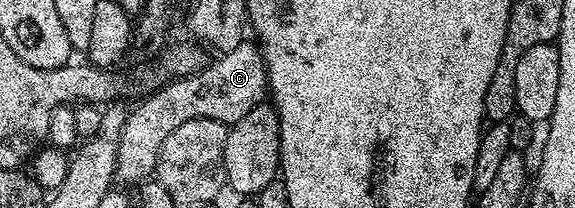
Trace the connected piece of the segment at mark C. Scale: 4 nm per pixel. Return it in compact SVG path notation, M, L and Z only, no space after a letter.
M245 39L238 47L219 54L217 58L190 76L165 82L158 89L153 90L140 105L129 110L126 123L123 124L119 135L118 155L116 156L116 178L121 184L134 187L147 182L155 174L162 143L166 141L171 131L176 131L183 123L188 123L190 119L210 118L231 125L265 100L268 93L268 71L265 67L264 56L255 42Z

